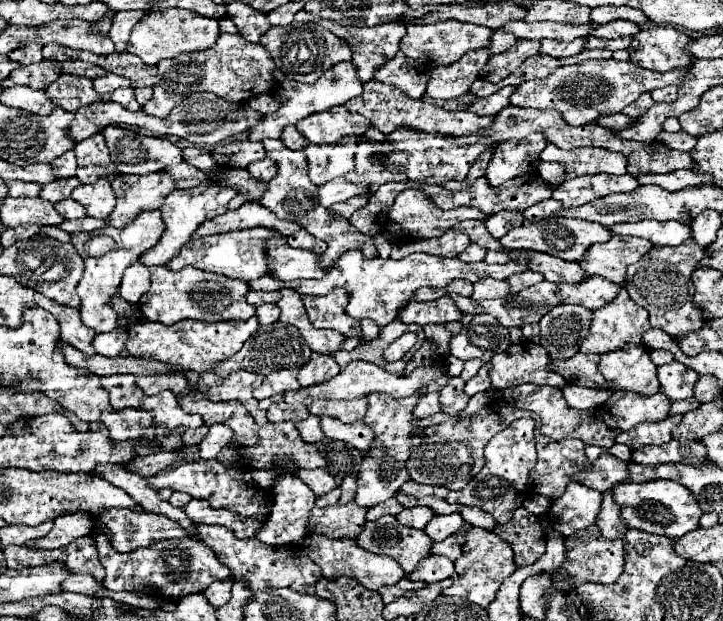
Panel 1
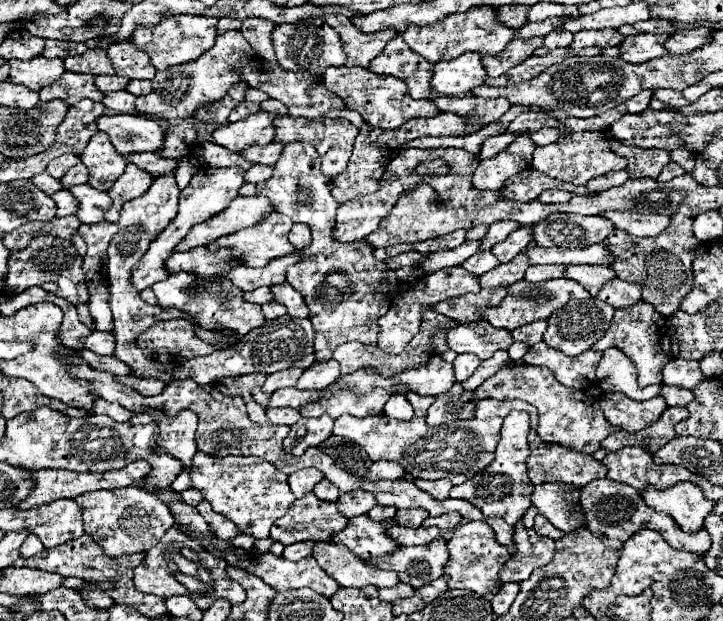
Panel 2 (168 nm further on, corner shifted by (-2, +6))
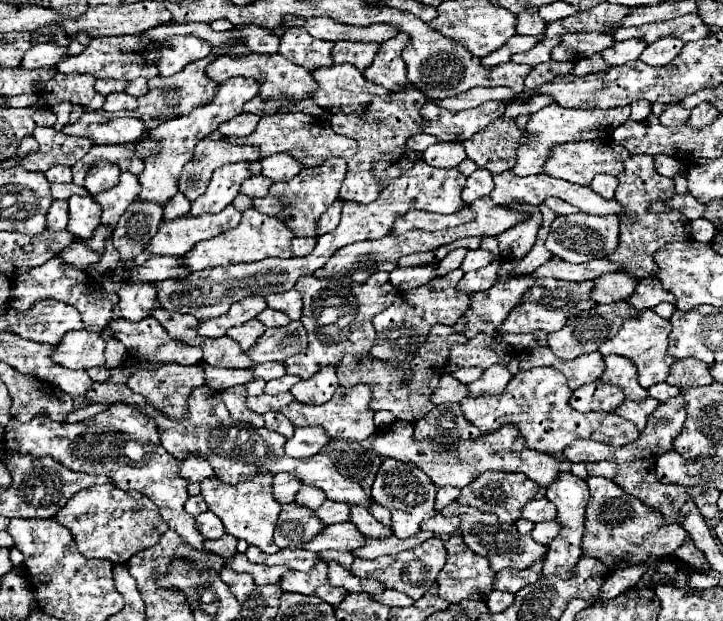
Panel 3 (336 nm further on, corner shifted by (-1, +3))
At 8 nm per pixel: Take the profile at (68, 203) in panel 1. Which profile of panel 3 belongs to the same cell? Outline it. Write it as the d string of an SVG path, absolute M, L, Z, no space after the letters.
M55 200L47 212L47 230L57 232L67 228L67 200Z

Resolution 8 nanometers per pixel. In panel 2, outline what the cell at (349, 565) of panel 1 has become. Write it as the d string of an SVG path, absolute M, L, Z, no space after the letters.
M320 541L314 547L314 559L342 587L374 585L380 589L380 587L392 587L398 583L398 577L394 571L372 569L370 565L360 561L350 549L344 549L344 545Z

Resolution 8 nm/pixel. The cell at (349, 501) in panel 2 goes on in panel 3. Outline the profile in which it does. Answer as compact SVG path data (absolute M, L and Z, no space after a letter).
M325 500L321 508L315 510L315 514L329 526L337 522L349 522L351 520L351 506L347 502L335 502L335 500Z

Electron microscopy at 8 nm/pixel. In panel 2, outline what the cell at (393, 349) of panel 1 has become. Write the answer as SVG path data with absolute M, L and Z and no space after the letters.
M448 267L448 269L441 269L436 273L430 273L428 277L422 277L410 291L396 297L392 301L388 313L380 317L380 321L378 321L380 335L378 335L376 345L390 355L402 353L404 347L410 343L410 339L418 333L424 311L432 309L436 305L436 301L448 301L452 297L460 297L460 295L466 295L466 293L480 293L480 281L478 281L478 277L472 277L462 267Z

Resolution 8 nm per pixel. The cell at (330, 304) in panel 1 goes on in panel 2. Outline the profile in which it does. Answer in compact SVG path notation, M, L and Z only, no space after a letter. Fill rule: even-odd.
M292 143L284 147L284 153L280 155L280 161L274 167L274 175L266 181L266 183L258 183L256 185L256 193L264 195L270 199L274 211L288 215L294 223L304 223L310 227L312 231L312 245L308 249L304 249L302 253L308 253L308 257L304 257L304 261L296 263L294 267L288 269L288 283L298 289L310 309L310 321L314 325L316 331L316 339L314 339L314 353L316 353L316 363L328 361L332 359L332 353L338 345L348 343L348 341L360 341L366 345L374 345L378 339L378 319L388 311L390 299L378 299L374 295L378 293L388 293L388 283L386 283L386 263L376 261L374 259L374 249L366 243L366 241L354 241L354 243L338 243L332 241L332 229L334 229L334 219L336 219L336 209L338 209L338 201L330 195L330 183L332 179L322 175L320 171L320 155L316 153L316 149L310 143ZM340 275L342 283L328 283L328 277Z

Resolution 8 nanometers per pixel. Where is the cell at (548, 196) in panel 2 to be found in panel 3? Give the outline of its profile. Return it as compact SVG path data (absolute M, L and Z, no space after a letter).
M547 198L545 204L547 204L555 214L559 214L559 216L565 216L565 214L573 214L573 212L577 212L575 206L571 206L571 204L567 204L565 200L559 200L559 198Z

